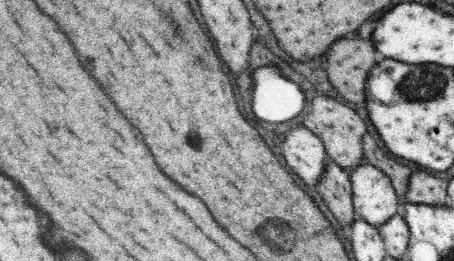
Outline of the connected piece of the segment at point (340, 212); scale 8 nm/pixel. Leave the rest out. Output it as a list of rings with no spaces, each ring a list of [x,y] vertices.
[[[330,159],[317,184],[317,191],[341,228],[348,232],[358,217],[353,207],[351,178],[346,169]]]

